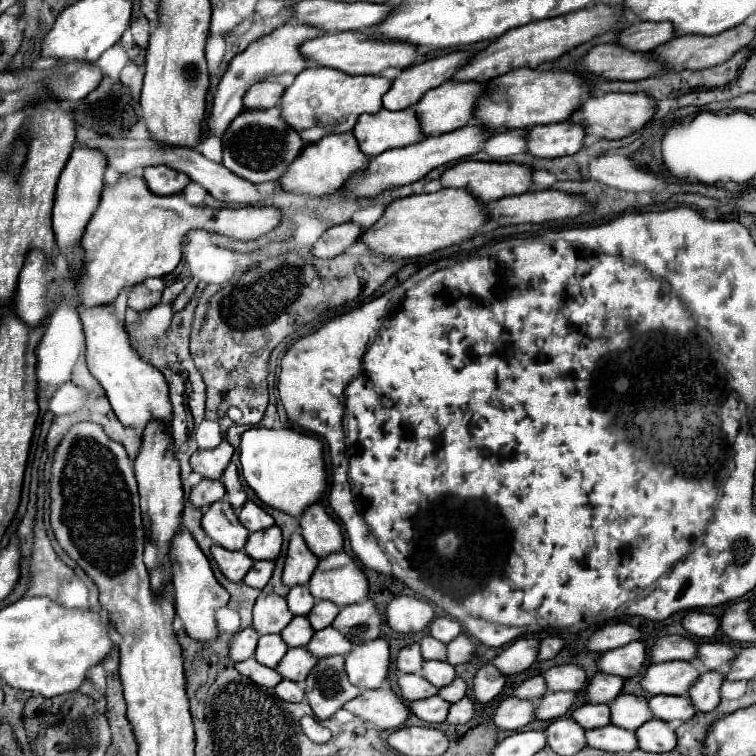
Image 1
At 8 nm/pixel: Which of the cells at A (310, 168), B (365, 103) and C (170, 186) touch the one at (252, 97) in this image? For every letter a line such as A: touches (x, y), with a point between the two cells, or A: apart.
A: apart
B: touches (282, 95)
C: apart

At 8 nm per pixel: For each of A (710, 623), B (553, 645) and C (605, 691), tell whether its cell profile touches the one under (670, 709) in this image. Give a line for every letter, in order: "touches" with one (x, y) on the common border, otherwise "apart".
A: apart
B: apart
C: apart

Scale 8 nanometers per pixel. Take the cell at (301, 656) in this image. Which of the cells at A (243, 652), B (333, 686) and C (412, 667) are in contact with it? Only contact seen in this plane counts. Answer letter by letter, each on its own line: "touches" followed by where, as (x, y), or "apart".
A: apart
B: touches (310, 671)
C: apart

